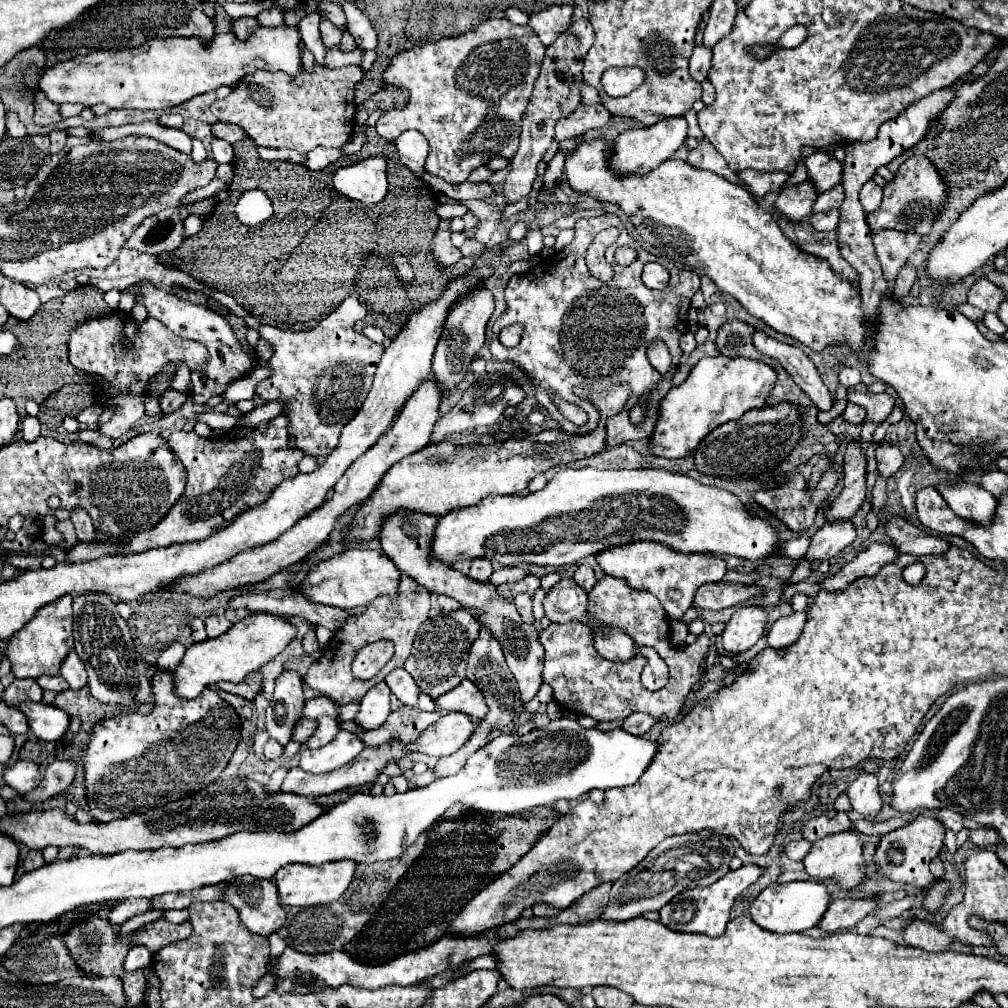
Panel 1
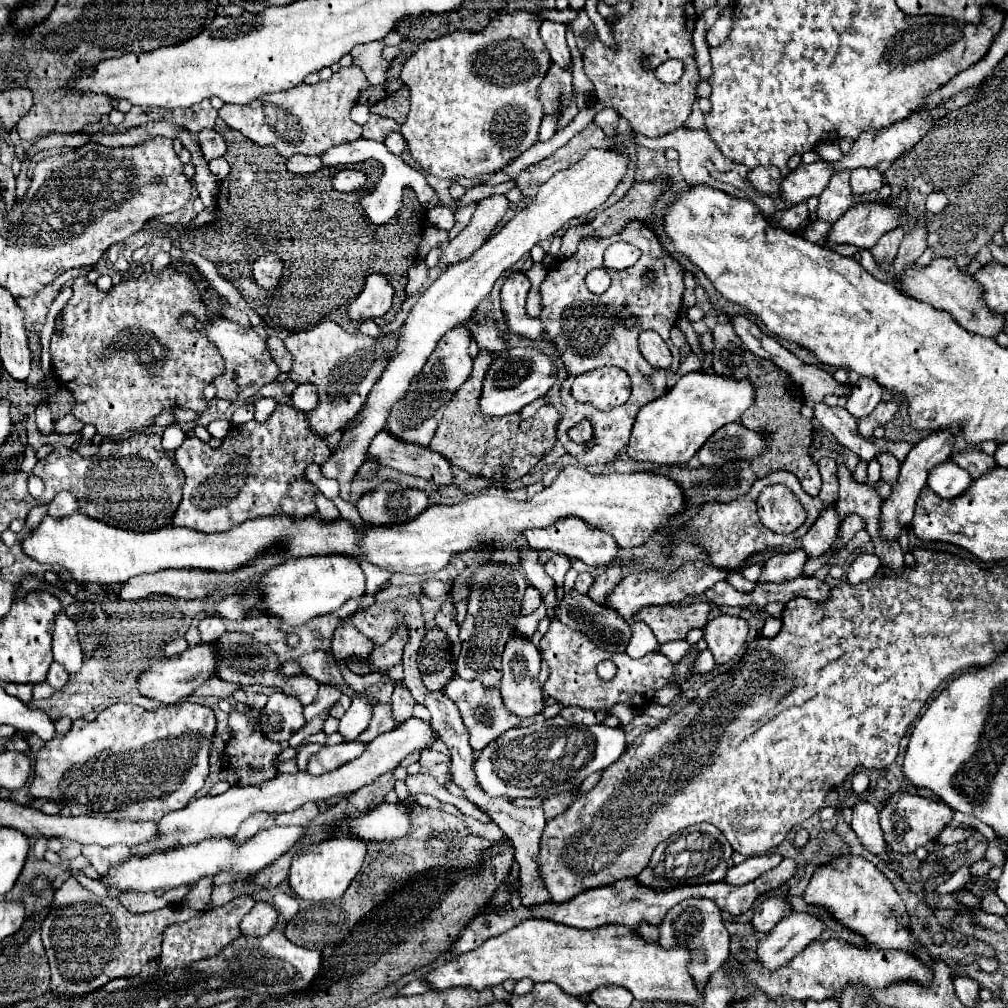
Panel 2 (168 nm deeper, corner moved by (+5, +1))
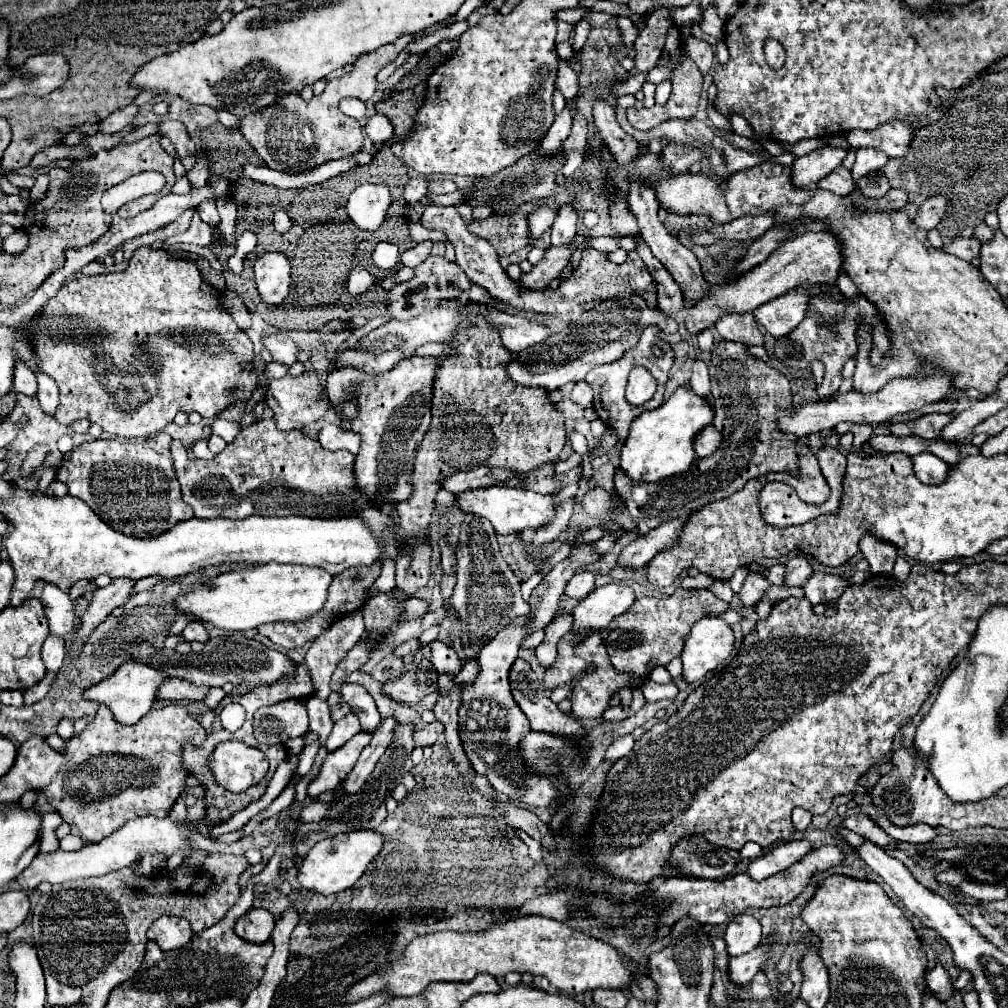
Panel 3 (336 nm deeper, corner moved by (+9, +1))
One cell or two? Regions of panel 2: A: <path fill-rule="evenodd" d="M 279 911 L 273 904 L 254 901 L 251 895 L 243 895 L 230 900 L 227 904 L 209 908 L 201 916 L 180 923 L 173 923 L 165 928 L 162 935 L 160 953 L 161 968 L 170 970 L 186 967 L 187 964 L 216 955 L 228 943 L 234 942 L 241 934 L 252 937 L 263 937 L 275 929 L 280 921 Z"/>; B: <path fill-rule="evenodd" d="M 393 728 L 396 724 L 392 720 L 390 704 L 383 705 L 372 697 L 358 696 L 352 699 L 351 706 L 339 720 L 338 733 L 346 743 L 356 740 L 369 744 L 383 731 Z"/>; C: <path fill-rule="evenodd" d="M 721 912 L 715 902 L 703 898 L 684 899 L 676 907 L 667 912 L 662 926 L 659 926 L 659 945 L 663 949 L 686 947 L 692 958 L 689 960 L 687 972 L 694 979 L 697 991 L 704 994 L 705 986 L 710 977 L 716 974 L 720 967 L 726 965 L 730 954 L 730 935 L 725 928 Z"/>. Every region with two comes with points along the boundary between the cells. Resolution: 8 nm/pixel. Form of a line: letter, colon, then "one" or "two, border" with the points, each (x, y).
A: two, border (256, 903), (240, 921), (239, 930), (242, 933)
B: two, border (374, 701), (371, 704), (370, 721), (356, 739)
C: one

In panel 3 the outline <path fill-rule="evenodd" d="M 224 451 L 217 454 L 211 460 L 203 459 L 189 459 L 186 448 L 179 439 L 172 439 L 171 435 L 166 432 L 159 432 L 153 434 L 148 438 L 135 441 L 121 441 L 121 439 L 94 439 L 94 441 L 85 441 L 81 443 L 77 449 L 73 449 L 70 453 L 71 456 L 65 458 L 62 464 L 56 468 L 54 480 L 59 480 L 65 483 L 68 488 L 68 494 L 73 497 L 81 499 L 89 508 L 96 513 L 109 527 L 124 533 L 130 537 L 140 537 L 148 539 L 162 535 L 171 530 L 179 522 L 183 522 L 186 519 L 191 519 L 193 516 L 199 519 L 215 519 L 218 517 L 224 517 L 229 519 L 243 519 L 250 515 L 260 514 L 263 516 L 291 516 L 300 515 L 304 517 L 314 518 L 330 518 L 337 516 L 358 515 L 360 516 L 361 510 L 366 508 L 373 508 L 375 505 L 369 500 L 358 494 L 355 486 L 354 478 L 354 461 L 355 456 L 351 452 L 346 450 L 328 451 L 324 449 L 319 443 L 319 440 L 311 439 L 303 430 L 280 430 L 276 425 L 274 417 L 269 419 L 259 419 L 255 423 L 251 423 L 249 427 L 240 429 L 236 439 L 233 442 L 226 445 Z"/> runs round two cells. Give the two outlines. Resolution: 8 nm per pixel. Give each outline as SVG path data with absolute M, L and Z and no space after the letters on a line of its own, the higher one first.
M274 417L259 419L249 427L240 429L236 439L226 445L224 451L211 460L189 459L186 448L179 439L170 441L170 452L174 461L176 479L180 483L183 502L191 507L194 517L199 519L243 519L250 515L291 516L314 518L358 515L361 510L375 505L358 494L354 478L355 456L346 450L328 451L311 439L303 430L280 430Z
M159 432L135 441L121 441L116 438L85 441L77 449L73 449L71 456L65 458L56 468L54 480L65 483L68 494L85 502L101 520L115 531L144 539L162 535L179 522L194 516L193 510L183 502L182 494L180 494L180 483L176 479L174 461L170 452L171 440L170 434Z

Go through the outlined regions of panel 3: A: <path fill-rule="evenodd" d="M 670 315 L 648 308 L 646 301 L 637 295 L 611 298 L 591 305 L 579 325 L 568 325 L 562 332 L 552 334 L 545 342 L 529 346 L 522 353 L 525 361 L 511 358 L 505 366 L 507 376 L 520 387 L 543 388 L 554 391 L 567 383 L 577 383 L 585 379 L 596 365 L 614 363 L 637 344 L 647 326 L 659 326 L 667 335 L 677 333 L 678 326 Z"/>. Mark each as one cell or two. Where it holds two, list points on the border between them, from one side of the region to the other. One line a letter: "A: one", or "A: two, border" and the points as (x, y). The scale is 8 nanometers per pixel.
A: one

